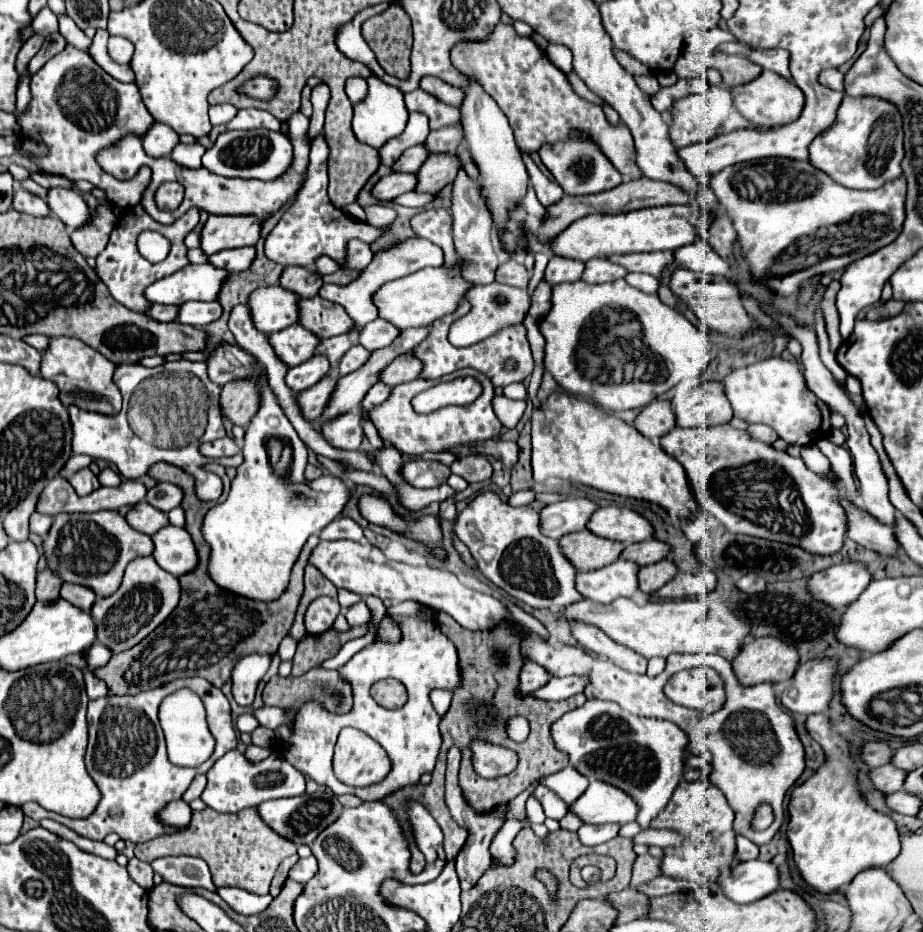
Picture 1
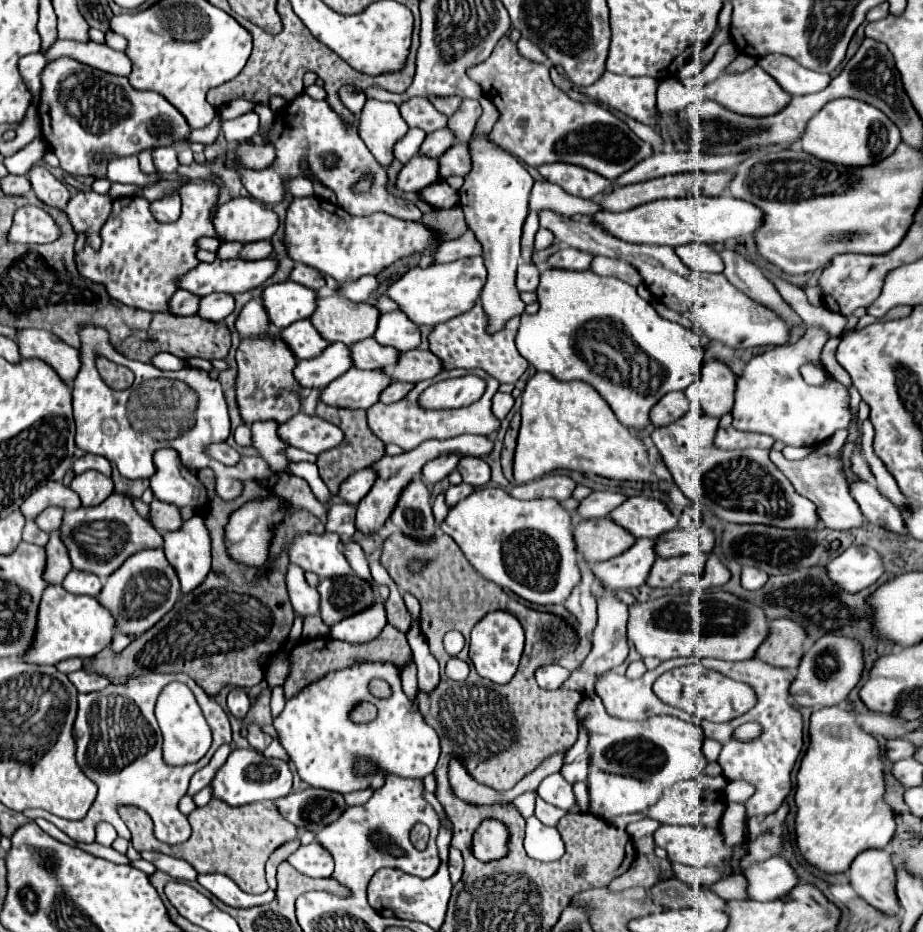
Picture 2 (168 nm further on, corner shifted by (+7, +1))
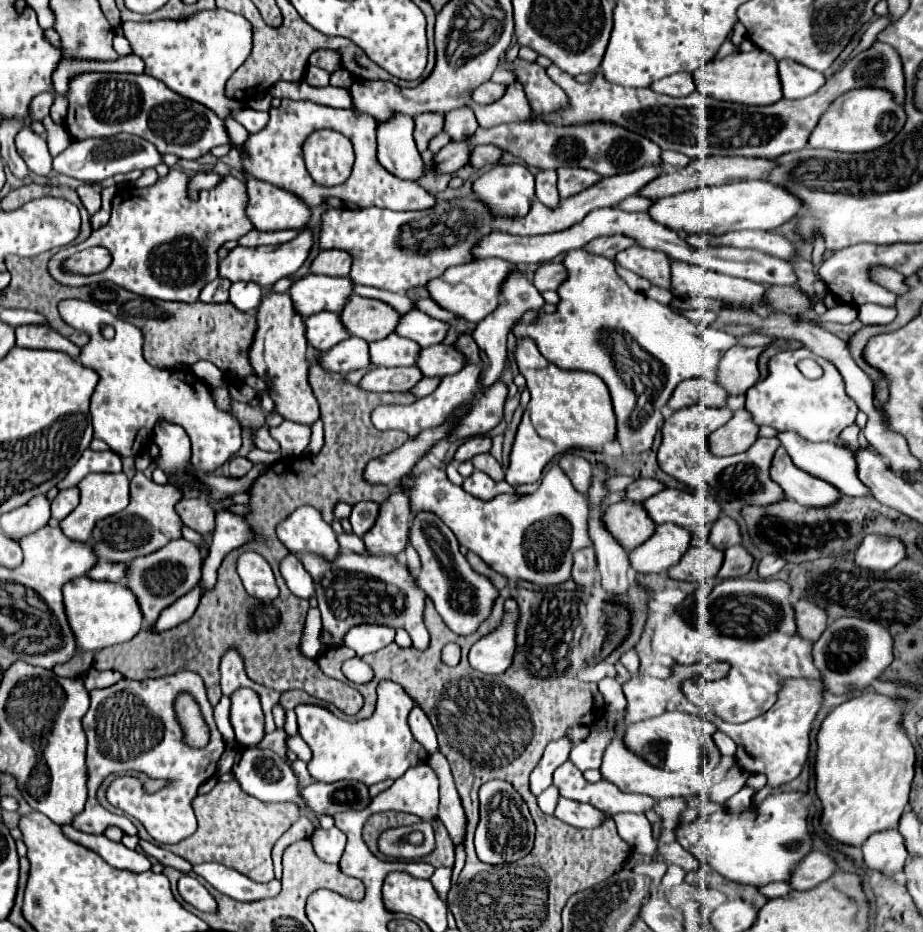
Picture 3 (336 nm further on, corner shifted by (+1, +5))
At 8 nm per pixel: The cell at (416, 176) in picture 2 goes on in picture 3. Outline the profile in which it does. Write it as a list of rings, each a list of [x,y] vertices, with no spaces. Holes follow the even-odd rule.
[[[452,141],[440,153],[436,153],[436,169],[440,173],[454,173],[470,161],[472,147],[466,141]]]

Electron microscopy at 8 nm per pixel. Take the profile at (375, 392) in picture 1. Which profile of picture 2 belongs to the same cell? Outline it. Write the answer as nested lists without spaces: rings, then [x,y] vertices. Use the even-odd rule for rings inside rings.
[[[400,381],[390,383],[390,385],[380,393],[380,403],[394,403],[394,401],[402,399],[402,397],[410,391],[410,387],[414,387],[414,385],[412,385],[412,383],[400,383]]]

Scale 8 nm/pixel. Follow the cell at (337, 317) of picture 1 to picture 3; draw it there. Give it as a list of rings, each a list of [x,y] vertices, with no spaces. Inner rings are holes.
[[[352,295],[342,311],[342,323],[350,335],[362,337],[368,343],[394,333],[400,313],[384,301]]]

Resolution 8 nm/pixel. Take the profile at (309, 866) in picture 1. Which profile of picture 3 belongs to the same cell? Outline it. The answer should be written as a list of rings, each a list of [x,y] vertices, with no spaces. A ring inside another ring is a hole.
[[[332,827],[328,831],[318,829],[312,833],[312,845],[316,847],[320,859],[324,859],[326,863],[340,863],[346,845],[346,835],[338,827]]]

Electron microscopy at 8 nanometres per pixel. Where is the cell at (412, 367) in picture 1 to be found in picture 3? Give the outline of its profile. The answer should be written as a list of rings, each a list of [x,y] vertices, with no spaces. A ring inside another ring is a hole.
[[[432,345],[420,351],[420,359],[416,363],[424,377],[446,377],[458,373],[466,365],[466,357],[452,345]]]

